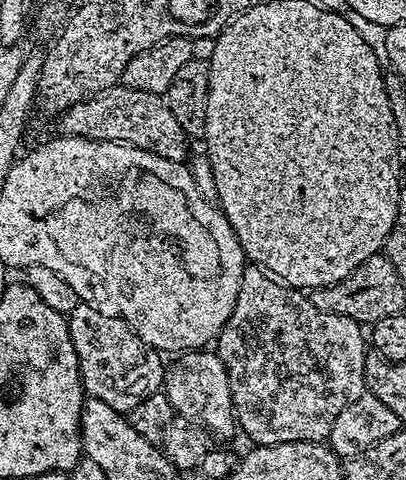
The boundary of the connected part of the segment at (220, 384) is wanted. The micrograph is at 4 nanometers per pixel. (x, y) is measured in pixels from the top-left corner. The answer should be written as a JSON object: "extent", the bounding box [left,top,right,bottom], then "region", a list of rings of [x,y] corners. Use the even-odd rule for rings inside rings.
{"extent":[163,350,235,437],"region":[[[190,350],[184,354],[178,355],[174,364],[168,365],[165,373],[165,382],[163,391],[171,402],[174,413],[190,417],[209,429],[214,437],[229,436],[235,432],[235,417],[233,414],[233,403],[231,402],[231,386],[227,378],[227,370],[223,362],[217,357],[213,350]]]}

